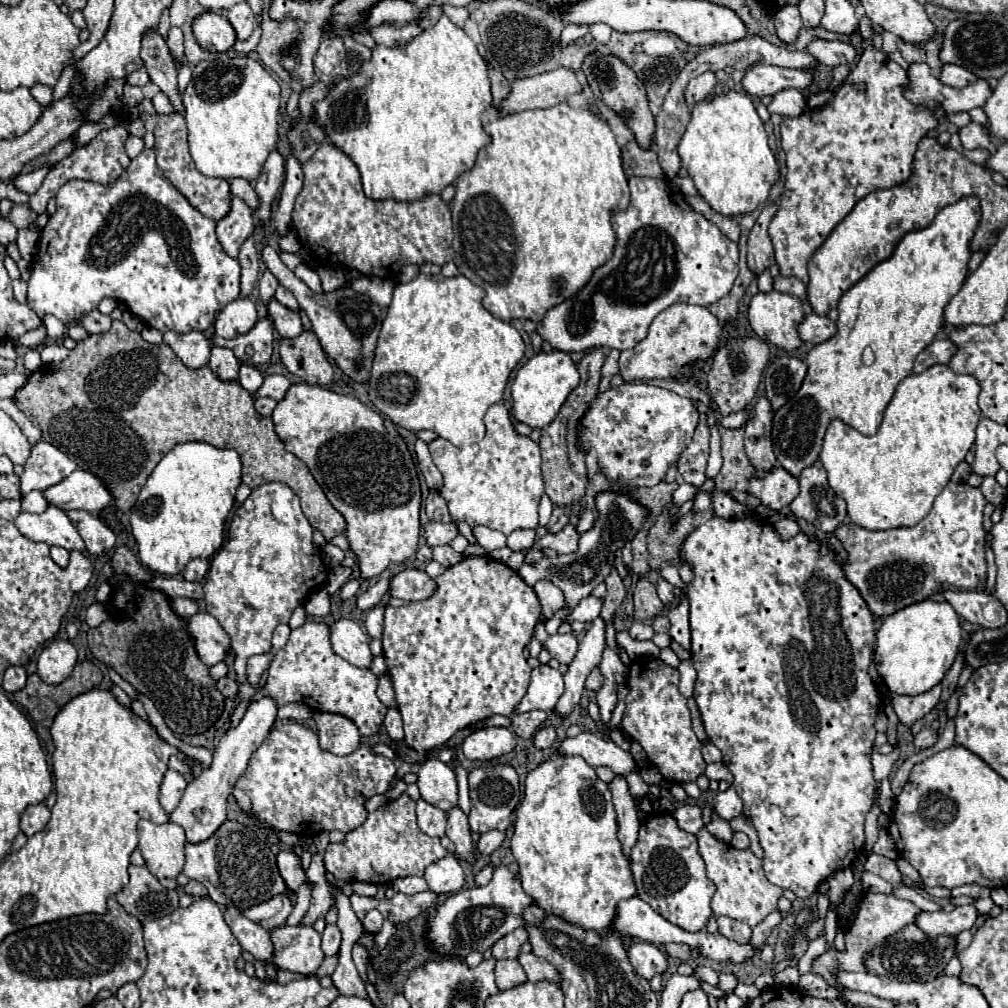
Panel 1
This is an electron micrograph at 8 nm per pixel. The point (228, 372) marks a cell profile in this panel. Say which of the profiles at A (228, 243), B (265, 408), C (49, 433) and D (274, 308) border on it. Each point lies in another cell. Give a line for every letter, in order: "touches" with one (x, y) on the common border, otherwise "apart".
A: apart
B: apart
C: touches (218, 375)
D: apart

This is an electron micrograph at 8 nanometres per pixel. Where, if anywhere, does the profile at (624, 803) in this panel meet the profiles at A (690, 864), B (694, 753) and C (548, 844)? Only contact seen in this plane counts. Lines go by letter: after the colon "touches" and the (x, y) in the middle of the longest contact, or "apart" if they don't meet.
A: touches (637, 838)
B: apart
C: touches (616, 823)

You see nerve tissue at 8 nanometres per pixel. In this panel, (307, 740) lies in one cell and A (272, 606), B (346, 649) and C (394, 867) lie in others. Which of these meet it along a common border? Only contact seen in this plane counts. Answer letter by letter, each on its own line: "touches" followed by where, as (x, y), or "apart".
A: apart
B: apart
C: touches (359, 825)

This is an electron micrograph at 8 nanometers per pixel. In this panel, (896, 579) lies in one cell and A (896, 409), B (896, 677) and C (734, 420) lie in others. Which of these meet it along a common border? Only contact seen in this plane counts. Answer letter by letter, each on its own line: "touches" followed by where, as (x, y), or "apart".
A: touches (902, 526)
B: touches (906, 605)
C: apart

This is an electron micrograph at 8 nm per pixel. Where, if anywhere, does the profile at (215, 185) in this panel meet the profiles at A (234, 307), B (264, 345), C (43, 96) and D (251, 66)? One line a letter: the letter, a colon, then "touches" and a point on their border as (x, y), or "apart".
A: apart
B: apart
C: apart
D: touches (192, 156)

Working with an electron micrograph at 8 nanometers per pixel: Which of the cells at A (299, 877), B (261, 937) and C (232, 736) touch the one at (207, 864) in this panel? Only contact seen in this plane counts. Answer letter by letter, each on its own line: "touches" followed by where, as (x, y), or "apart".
A: touches (282, 876)
B: touches (232, 907)
C: touches (207, 837)

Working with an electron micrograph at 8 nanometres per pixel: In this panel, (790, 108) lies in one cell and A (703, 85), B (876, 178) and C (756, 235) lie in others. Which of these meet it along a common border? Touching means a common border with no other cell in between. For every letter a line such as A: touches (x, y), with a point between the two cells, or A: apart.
A: apart
B: touches (797, 115)
C: apart

